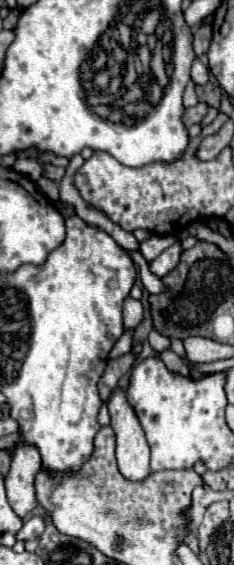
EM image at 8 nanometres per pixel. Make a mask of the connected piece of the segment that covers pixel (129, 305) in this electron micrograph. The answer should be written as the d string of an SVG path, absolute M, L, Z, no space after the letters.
M128 297L124 301L124 327L126 327L126 331L136 329L138 323L142 321L142 317L144 317L144 309L142 309L140 301Z

